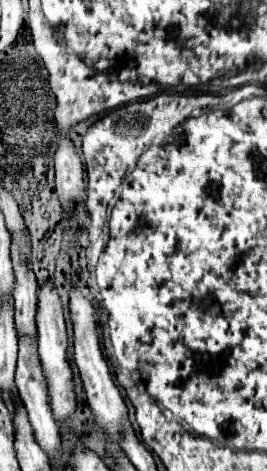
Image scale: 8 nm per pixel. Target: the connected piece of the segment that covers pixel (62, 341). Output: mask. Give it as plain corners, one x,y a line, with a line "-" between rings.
43,283
39,287
37,295
37,337
39,337
39,355
41,363
49,381
49,399
55,413
55,421
67,421
71,413
75,411
75,393
73,393
73,379
71,379
71,367
67,363
65,351
67,351
67,331
65,331
65,319
63,319
63,307
61,299
55,291
53,283

